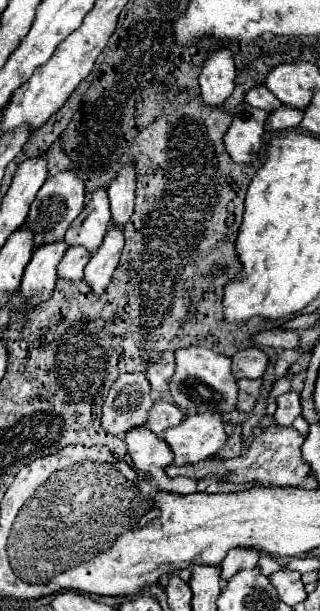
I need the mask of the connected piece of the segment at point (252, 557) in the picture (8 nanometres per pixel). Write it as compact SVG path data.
M252 547L230 549L228 555L226 555L226 559L220 565L220 569L222 569L222 573L220 573L222 581L228 581L234 573L238 573L242 569L254 569L258 565L260 555L262 555L262 551L252 549Z

